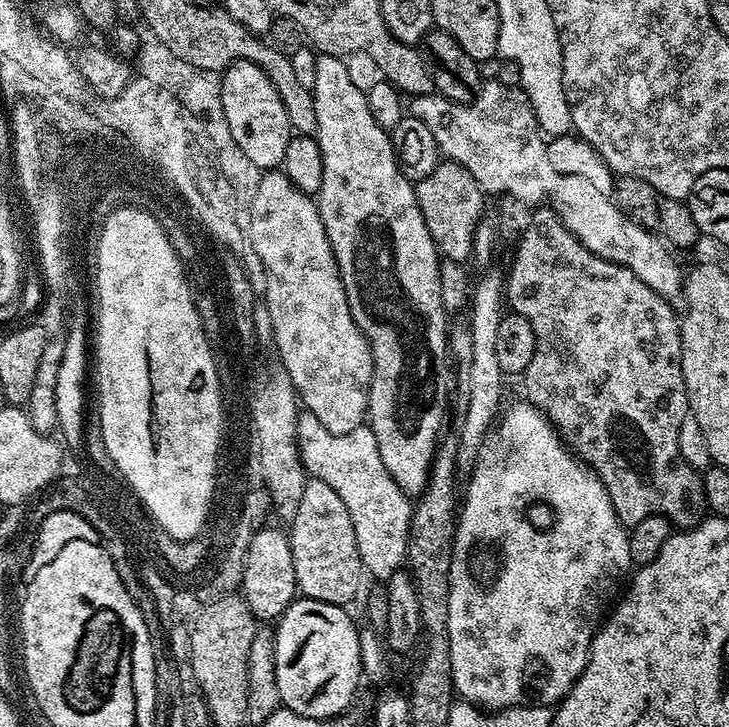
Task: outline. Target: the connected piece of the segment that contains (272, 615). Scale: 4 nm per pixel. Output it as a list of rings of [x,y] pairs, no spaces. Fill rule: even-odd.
[[[265,526],[258,534],[250,537],[250,550],[245,555],[246,570],[242,574],[239,591],[242,593],[246,606],[260,622],[276,622],[293,600],[297,599],[298,589],[294,574],[294,554],[289,533],[280,528]]]

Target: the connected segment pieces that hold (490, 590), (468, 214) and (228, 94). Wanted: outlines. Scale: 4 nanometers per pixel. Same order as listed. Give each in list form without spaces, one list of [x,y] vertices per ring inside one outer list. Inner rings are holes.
[[[527,402],[512,404],[509,408],[507,405],[503,409],[494,430],[489,431],[488,439],[484,441],[484,447],[480,450],[480,457],[477,458],[476,465],[472,468],[467,480],[468,493],[465,496],[463,493],[462,496],[464,509],[459,509],[458,512],[456,539],[452,542],[452,565],[448,571],[448,645],[450,646],[452,686],[455,695],[461,701],[483,706],[488,710],[555,705],[563,700],[568,695],[568,691],[576,685],[576,680],[582,674],[588,661],[588,655],[592,649],[592,639],[596,636],[610,605],[617,599],[618,593],[633,567],[630,558],[630,542],[628,541],[629,529],[614,514],[610,494],[606,494],[596,473],[564,443],[560,433],[548,421],[548,417]],[[533,502],[546,504],[552,509],[554,519],[551,528],[541,530],[528,521],[527,511]]]
[[[444,160],[426,178],[417,181],[415,190],[423,221],[440,254],[450,261],[469,261],[473,250],[473,232],[483,217],[486,200],[477,180],[460,163]]]
[[[239,60],[225,68],[220,76],[220,97],[222,110],[226,110],[226,122],[234,134],[234,142],[246,153],[250,162],[261,170],[276,170],[286,158],[286,146],[294,135],[290,118],[286,118],[286,106],[274,90],[274,82],[257,64],[249,60]]]

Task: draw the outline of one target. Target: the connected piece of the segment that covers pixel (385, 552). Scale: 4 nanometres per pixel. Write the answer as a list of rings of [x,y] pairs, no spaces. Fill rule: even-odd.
[[[307,410],[301,411],[296,418],[296,445],[300,451],[300,460],[304,463],[304,471],[311,479],[326,482],[338,498],[342,498],[342,506],[346,506],[346,514],[350,514],[350,522],[354,522],[354,538],[358,542],[358,554],[365,573],[368,572],[376,582],[387,582],[396,572],[405,567],[408,558],[408,535],[412,525],[413,501],[390,478],[390,470],[386,470],[382,462],[382,454],[378,454],[378,438],[374,438],[374,430],[370,426],[361,426],[350,430],[350,434],[330,434],[318,418]]]

